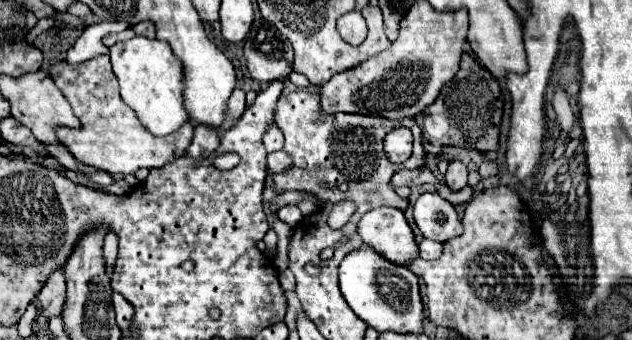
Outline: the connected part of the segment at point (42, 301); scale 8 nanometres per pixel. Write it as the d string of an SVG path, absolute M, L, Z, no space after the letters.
M60 267L60 269L52 271L52 275L44 283L42 291L38 293L40 311L46 317L52 317L62 311L64 299L66 299L66 279L64 279L64 267Z

